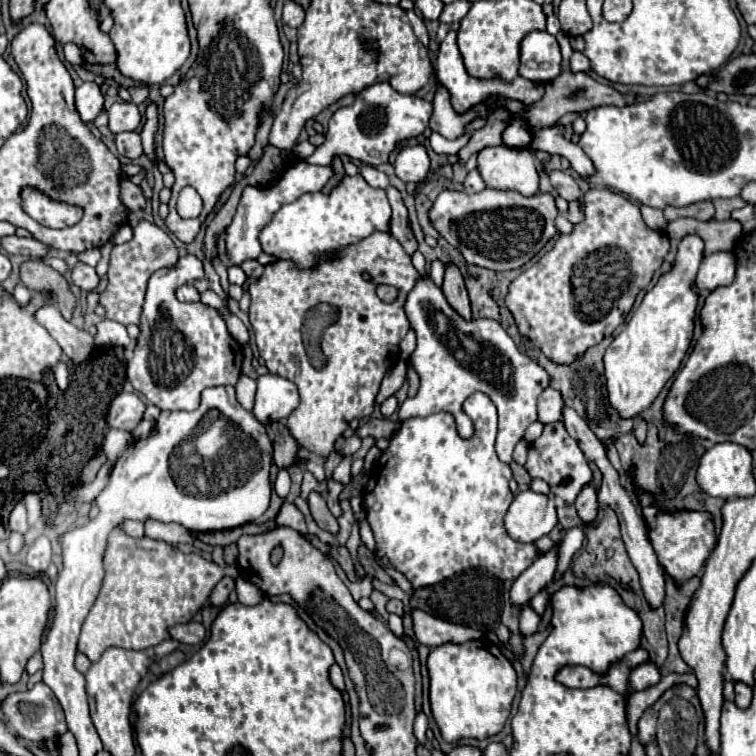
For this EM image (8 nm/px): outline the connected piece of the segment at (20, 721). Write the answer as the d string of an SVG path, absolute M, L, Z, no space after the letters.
M38 682L32 690L26 690L26 692L14 692L6 698L4 702L4 720L12 726L12 730L28 740L28 742L36 742L36 744L44 744L48 740L58 740L62 734L68 732L68 726L66 726L66 720L64 720L64 712L62 712L62 706L60 702L56 700L54 692L44 684L44 682Z

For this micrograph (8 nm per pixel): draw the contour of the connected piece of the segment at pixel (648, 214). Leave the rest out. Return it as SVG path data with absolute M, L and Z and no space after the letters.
M640 206L640 212L642 212L642 218L644 218L644 222L646 222L648 228L652 228L656 232L664 232L664 228L666 228L668 222L662 216L662 210L650 208L650 206Z

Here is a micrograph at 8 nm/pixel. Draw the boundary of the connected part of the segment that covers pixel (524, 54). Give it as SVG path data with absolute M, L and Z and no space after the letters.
M530 32L520 42L520 68L518 74L536 84L552 82L562 70L560 46L548 32Z

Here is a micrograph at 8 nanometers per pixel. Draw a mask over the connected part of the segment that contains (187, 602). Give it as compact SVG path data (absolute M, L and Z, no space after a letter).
M114 528L108 538L108 548L104 556L104 582L100 588L100 594L96 598L96 604L92 606L90 614L84 620L78 652L84 652L92 662L96 662L106 648L120 646L128 650L146 650L162 640L168 640L168 626L190 622L192 616L206 604L212 588L224 578L224 576L238 576L238 570L234 566L222 568L214 562L204 560L198 554L184 554L178 548L152 538L132 538L122 528Z

